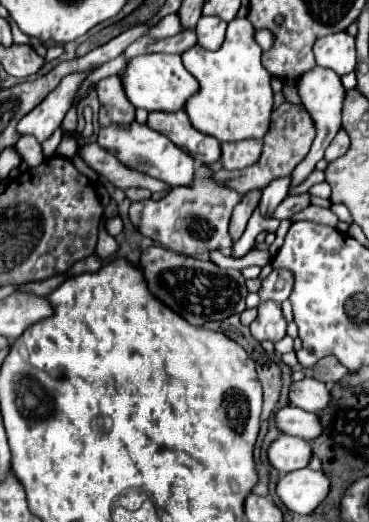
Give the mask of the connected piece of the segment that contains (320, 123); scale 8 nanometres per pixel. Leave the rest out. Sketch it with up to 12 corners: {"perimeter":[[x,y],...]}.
{"perimeter":[[320,66],[298,80],[302,104],[316,122],[308,156],[292,186],[306,180],[342,128],[346,90]]}

